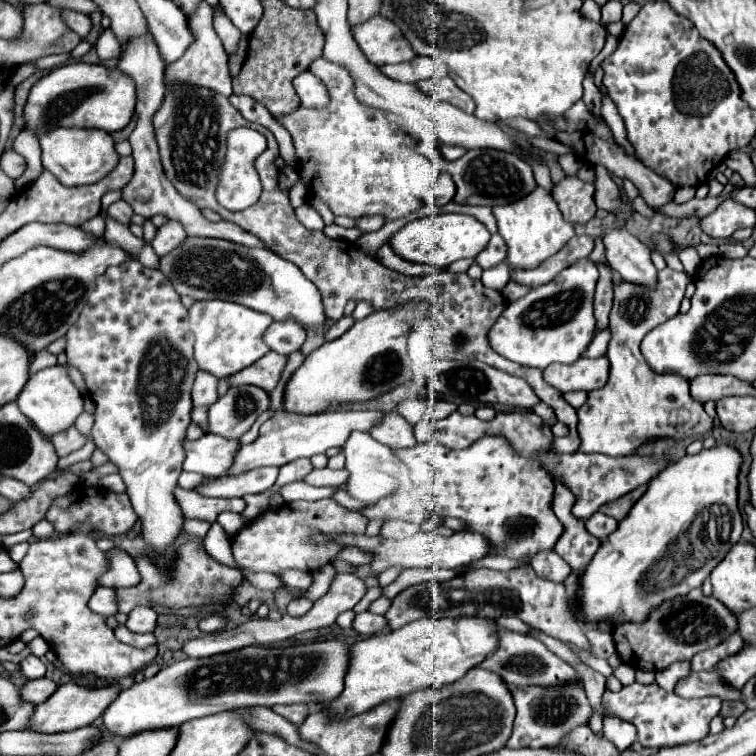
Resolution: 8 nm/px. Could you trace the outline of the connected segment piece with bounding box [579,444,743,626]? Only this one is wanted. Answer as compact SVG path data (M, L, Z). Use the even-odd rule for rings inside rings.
M719 444L693 456L685 454L649 482L647 492L639 498L635 508L631 508L629 516L619 522L619 528L601 542L599 552L583 570L579 606L587 620L603 620L609 626L623 620L641 620L659 600L685 596L691 588L703 584L711 570L739 542L743 532L743 518L737 504L741 464L743 458L737 448Z

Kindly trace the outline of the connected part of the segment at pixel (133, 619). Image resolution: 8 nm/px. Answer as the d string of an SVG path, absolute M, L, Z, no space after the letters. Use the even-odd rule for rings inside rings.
M135 608L131 614L129 614L129 620L125 624L131 632L137 632L137 634L145 634L145 632L153 632L157 628L157 612L153 608Z

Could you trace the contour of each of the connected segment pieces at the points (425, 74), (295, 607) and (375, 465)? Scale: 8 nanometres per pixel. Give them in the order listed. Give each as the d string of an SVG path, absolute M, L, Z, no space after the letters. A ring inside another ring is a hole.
M415 56L415 60L381 66L379 70L393 80L409 82L409 84L415 84L415 82L419 82L423 78L431 78L431 76L447 76L447 68L443 68L443 64L439 64L439 60L431 60L429 56Z
M301 596L301 598L295 598L293 602L289 602L287 614L289 614L289 616L295 616L295 618L297 618L297 616L303 616L305 612L309 612L311 606L313 606L313 604L311 604L307 598Z
M353 432L349 440L343 444L343 454L345 454L345 468L349 470L349 480L345 484L345 490L365 502L365 504L375 504L383 496L395 492L401 482L399 482L399 472L401 472L401 462L393 454L391 448L385 444L379 444L377 440L371 438L369 432Z

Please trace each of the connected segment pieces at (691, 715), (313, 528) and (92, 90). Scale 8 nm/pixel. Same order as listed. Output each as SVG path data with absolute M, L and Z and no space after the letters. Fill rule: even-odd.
M633 682L623 686L619 692L605 690L603 694L603 708L605 716L613 714L621 720L635 724L639 742L651 748L673 748L689 742L703 740L709 734L709 722L719 714L721 704L719 700L701 698L701 700L683 700L677 694L667 694L657 684L639 684Z
M333 498L305 502L297 500L283 504L281 508L269 508L257 518L253 518L235 538L233 538L233 556L241 570L247 572L271 572L281 574L285 570L303 570L315 572L321 566L333 562L333 558L343 550L335 540L329 544L311 544L309 538L315 534L363 534L367 528L367 518L359 512L351 512L339 506Z
M69 62L51 70L31 88L29 100L25 104L25 126L33 132L43 132L57 126L101 128L105 132L117 132L131 122L135 104L135 82L131 76L119 72L119 68Z

